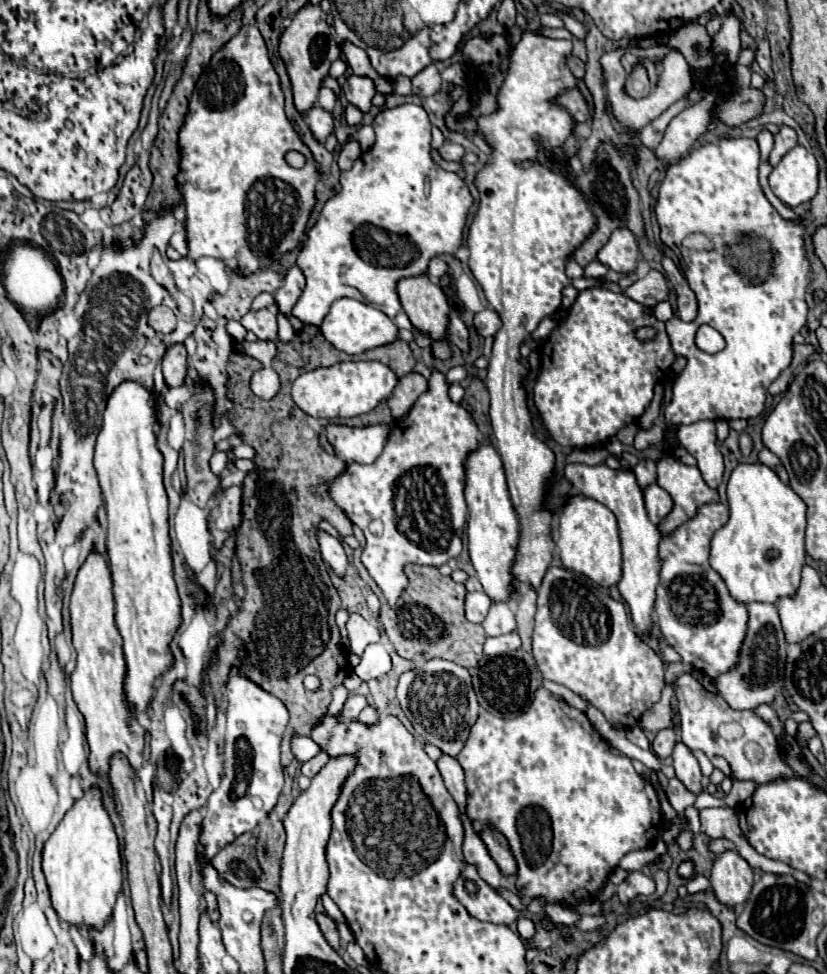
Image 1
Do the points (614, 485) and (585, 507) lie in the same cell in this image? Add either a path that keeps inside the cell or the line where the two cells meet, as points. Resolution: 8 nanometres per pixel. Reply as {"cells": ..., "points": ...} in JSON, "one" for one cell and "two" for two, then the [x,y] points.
{"cells":"two","points":[[572,493],[596,499],[596,501],[608,507],[616,516],[622,556],[622,576],[620,579]]}

